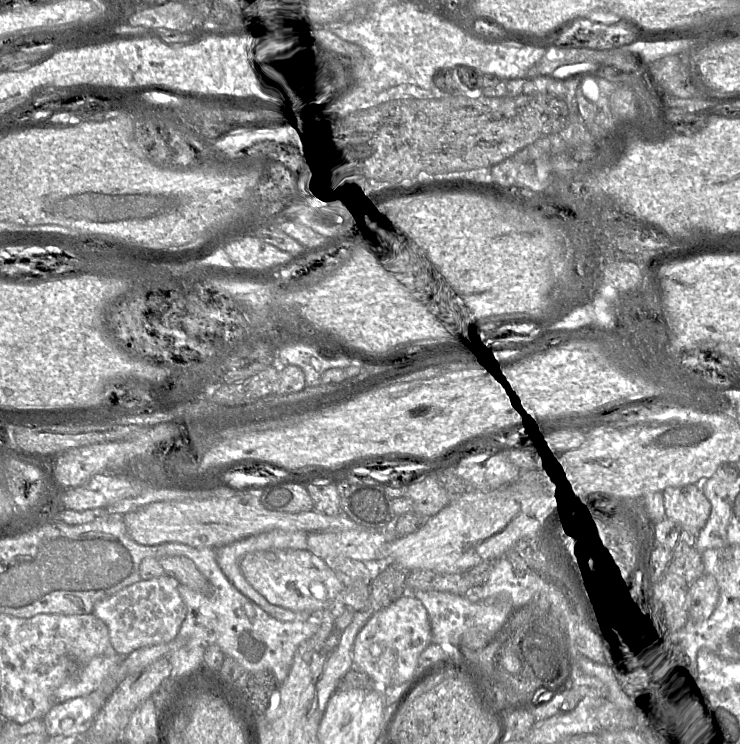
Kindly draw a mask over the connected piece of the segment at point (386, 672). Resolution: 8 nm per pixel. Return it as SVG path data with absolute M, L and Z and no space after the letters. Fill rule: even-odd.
M404 594L399 597L396 601L394 601L389 606L375 612L365 623L363 628L358 633L354 647L353 647L353 668L358 669L364 672L372 681L383 684L384 686L394 686L394 685L404 685L406 684L404 690L410 686L414 680L419 676L419 674L424 670L418 669L418 659L420 654L432 643L432 630L431 630L431 623L425 610L423 604L415 597L413 594Z

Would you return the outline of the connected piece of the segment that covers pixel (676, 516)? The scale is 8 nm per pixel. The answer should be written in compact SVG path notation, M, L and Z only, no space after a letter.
M701 484L667 487L662 494L667 518L696 536L705 526L711 511Z

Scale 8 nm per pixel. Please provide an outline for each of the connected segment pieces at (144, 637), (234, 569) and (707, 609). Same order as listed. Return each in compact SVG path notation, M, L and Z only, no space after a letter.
M161 576L131 584L94 604L92 614L108 627L112 649L126 657L133 651L177 637L186 615L179 593L179 583L170 576Z
M275 529L213 549L233 586L268 616L282 622L306 620L328 608L341 591L341 581L325 561L308 551L307 534Z
M706 572L690 585L689 618L696 621L708 619L719 600L716 579Z

